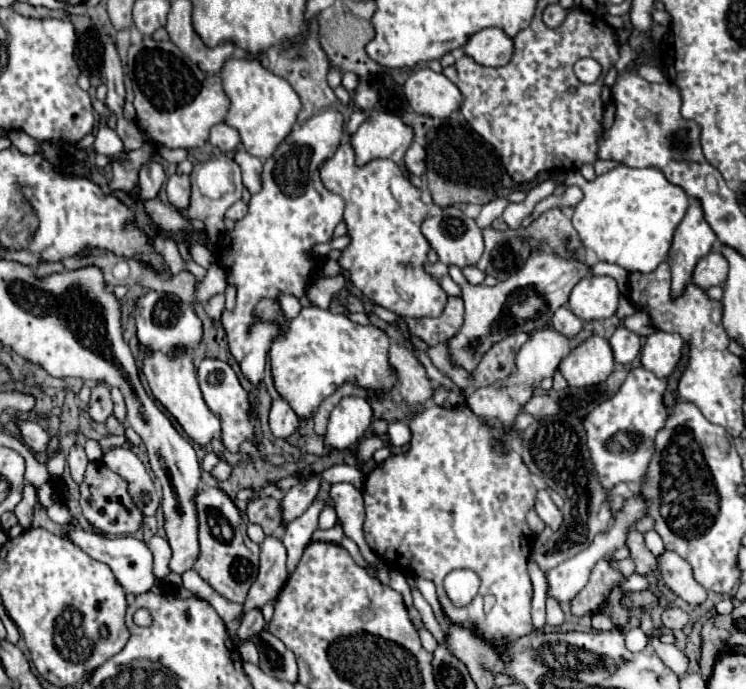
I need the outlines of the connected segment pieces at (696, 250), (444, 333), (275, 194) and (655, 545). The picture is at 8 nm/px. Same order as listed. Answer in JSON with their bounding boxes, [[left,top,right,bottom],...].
[[667,199,717,297],[403,297,463,347],[217,109,345,383],[643,531,663,555]]

